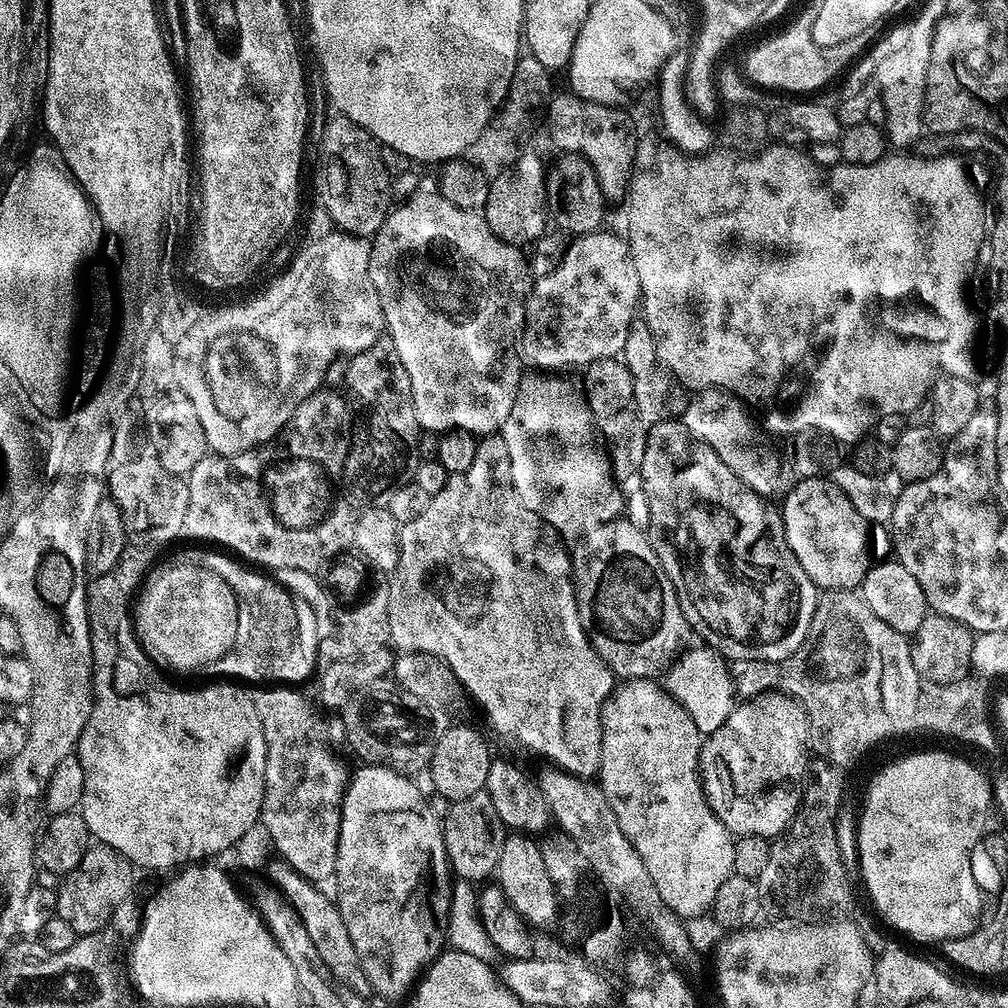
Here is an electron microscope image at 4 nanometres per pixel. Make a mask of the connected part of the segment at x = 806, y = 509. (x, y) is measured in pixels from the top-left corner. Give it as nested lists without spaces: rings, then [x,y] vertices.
[[[815,476],[805,480],[797,479],[789,487],[786,495],[783,497],[782,515],[784,518],[784,537],[794,554],[798,558],[798,566],[806,570],[806,574],[816,584],[820,590],[856,590],[864,581],[864,575],[867,574],[870,567],[868,560],[868,531],[870,525],[868,521],[854,510],[850,503],[850,498],[834,486],[834,482],[828,476]]]

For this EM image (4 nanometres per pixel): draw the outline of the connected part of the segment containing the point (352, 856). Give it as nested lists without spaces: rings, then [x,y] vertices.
[[[377,764],[360,766],[356,773],[351,773],[344,789],[344,803],[340,805],[340,833],[338,834],[338,858],[336,859],[336,874],[334,899],[336,909],[342,914],[342,922],[346,922],[346,930],[350,933],[350,942],[354,942],[354,950],[358,950],[358,958],[362,962],[362,970],[368,979],[369,989],[388,1000],[396,1000],[399,996],[407,997],[416,982],[418,975],[446,948],[446,925],[448,910],[452,901],[452,884],[448,866],[448,855],[444,849],[444,830],[442,822],[433,817],[428,805],[428,797],[418,790],[415,779],[403,776],[389,768]]]

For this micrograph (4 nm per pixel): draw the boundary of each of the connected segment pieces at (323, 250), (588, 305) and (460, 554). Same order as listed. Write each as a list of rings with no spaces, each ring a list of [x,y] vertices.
[[[331,230],[325,236],[317,238],[313,244],[308,244],[292,260],[289,268],[284,268],[280,272],[283,279],[271,281],[272,292],[264,296],[264,300],[256,300],[256,304],[248,304],[248,308],[239,308],[236,305],[236,312],[216,312],[216,316],[208,316],[208,320],[198,318],[194,322],[194,327],[190,329],[190,334],[182,338],[182,342],[174,345],[173,368],[175,387],[180,388],[180,392],[185,396],[192,412],[196,415],[196,421],[202,426],[204,437],[209,449],[217,456],[237,456],[251,448],[259,448],[261,444],[275,438],[280,433],[281,428],[288,423],[288,420],[298,410],[298,406],[306,398],[310,398],[315,392],[321,391],[325,383],[324,375],[332,368],[332,363],[336,360],[336,355],[351,358],[357,356],[362,350],[374,346],[386,332],[384,323],[384,310],[382,302],[378,298],[378,290],[374,290],[374,282],[370,282],[370,250],[371,243],[363,236],[352,236],[348,232]]]
[[[597,230],[595,232],[587,232],[584,236],[577,236],[569,243],[562,262],[558,262],[558,266],[554,270],[550,270],[550,274],[539,277],[532,285],[532,293],[528,295],[528,304],[524,308],[524,331],[521,332],[518,341],[518,351],[520,359],[525,365],[528,364],[529,369],[543,370],[548,374],[560,374],[565,370],[563,368],[577,368],[583,370],[589,364],[598,362],[599,360],[610,360],[619,357],[626,346],[626,336],[630,334],[634,321],[638,316],[638,309],[641,307],[640,301],[640,283],[638,282],[638,270],[634,270],[634,262],[632,255],[628,249],[628,241],[623,235],[615,236],[612,232],[604,232],[605,230]]]
[[[493,434],[490,436],[479,437],[480,445],[478,446],[478,454],[474,454],[473,464],[462,470],[449,475],[446,486],[442,486],[442,490],[438,490],[438,494],[434,494],[430,498],[430,506],[426,506],[423,514],[418,514],[418,518],[414,518],[414,522],[406,522],[400,526],[400,553],[398,554],[398,566],[395,572],[391,573],[390,580],[392,585],[386,588],[388,593],[388,609],[390,610],[390,640],[400,652],[425,652],[437,658],[446,665],[450,671],[456,675],[456,681],[460,684],[461,689],[465,693],[472,695],[472,700],[478,707],[484,711],[484,716],[488,719],[488,724],[500,736],[505,736],[508,740],[513,740],[516,744],[521,744],[528,752],[533,752],[536,756],[541,756],[544,760],[549,760],[549,765],[555,766],[559,771],[566,772],[571,776],[579,778],[592,778],[599,773],[600,759],[602,758],[602,710],[604,704],[612,694],[612,689],[617,687],[617,677],[606,666],[606,662],[602,662],[602,658],[594,650],[594,646],[588,640],[586,630],[582,626],[582,622],[578,618],[578,606],[576,605],[576,587],[572,585],[572,557],[569,549],[563,548],[562,537],[560,533],[555,532],[549,524],[546,523],[538,514],[534,514],[534,510],[526,510],[526,506],[522,506],[522,498],[518,498],[518,494],[512,485],[512,475],[510,474],[510,450],[506,447],[506,438],[503,434]]]

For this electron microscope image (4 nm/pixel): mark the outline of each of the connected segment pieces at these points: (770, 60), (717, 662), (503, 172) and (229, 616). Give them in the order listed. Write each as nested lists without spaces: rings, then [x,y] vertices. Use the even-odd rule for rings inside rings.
[[[804,16],[804,20],[798,21],[800,24],[797,24],[794,19],[792,20],[796,28],[791,24],[787,25],[791,28],[792,32],[784,28],[778,31],[777,36],[769,35],[762,42],[760,51],[751,52],[752,57],[747,60],[748,64],[745,77],[747,77],[757,89],[769,90],[768,88],[781,88],[784,92],[796,92],[792,94],[816,94],[812,92],[818,91],[819,88],[826,87],[837,75],[836,80],[837,77],[857,59],[856,48],[864,52],[860,44],[868,48],[874,40],[873,29],[867,28],[866,30],[862,30],[862,34],[858,34],[860,40],[850,38],[846,42],[838,42],[838,46],[834,46],[825,51],[825,49],[819,48],[815,42],[808,42],[808,32],[806,32],[806,30],[808,30],[808,16]],[[792,38],[796,38],[796,40],[806,40],[806,42],[804,42],[806,46],[800,50],[800,48],[798,48],[798,42],[792,44]],[[780,56],[786,56],[786,60],[790,60],[790,64],[786,62],[786,68],[778,68]]]
[[[707,646],[699,647],[692,649],[689,647],[687,650],[681,651],[668,665],[662,684],[668,695],[673,696],[684,707],[686,714],[690,714],[696,729],[701,734],[707,734],[718,730],[718,726],[722,726],[722,722],[726,722],[726,718],[730,718],[733,708],[738,703],[738,697],[736,685],[725,657],[721,656],[719,652],[713,652]]]
[[[521,151],[511,163],[497,171],[500,172],[497,176],[491,177],[482,213],[484,221],[494,234],[498,234],[498,238],[517,246],[531,245],[532,241],[544,235],[550,224],[546,163],[542,157],[528,151]]]
[[[177,563],[175,567],[143,585],[136,604],[136,632],[141,642],[166,663],[204,670],[232,651],[238,630],[238,606],[230,586],[218,574],[193,564]]]

